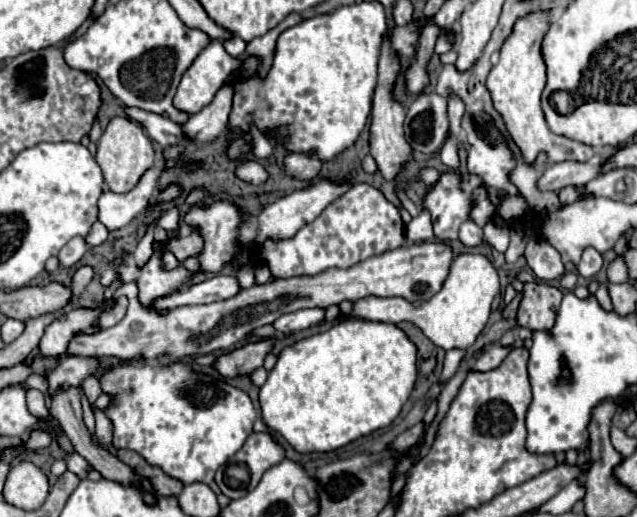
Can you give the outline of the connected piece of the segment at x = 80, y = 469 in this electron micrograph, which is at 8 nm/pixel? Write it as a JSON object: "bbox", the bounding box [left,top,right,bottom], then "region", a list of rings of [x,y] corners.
{"bbox":[64,451,88,479],"region":[[[74,451],[74,453],[70,453],[70,455],[66,455],[64,457],[64,461],[66,461],[66,465],[68,465],[68,469],[70,471],[74,471],[80,479],[84,479],[86,477],[86,469],[88,469],[88,463]]]}

